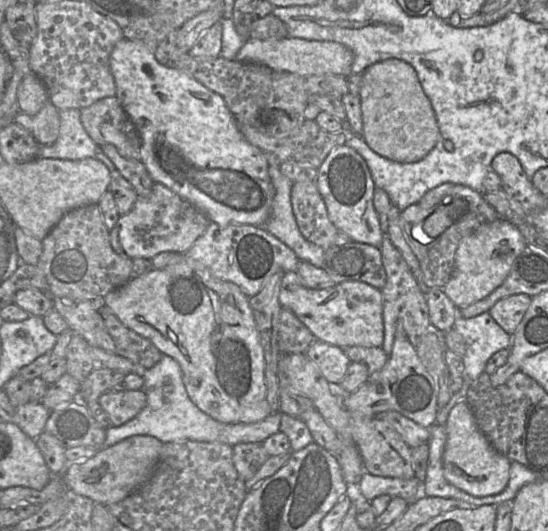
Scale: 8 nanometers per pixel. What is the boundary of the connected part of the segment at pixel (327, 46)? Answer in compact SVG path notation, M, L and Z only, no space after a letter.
M299 38L284 39L245 39L235 57L241 63L256 63L275 71L288 72L300 76L323 74L350 76L353 53L346 46L332 41L314 41Z

